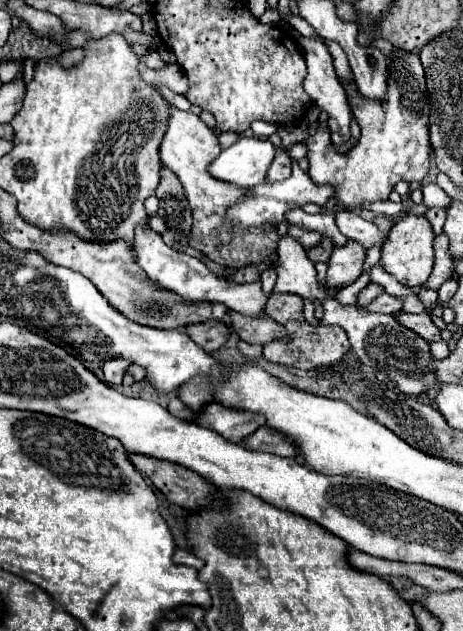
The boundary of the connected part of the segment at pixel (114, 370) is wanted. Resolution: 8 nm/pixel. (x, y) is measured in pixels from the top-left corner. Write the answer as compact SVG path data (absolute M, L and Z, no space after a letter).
M112 358L112 360L106 360L106 362L102 364L106 382L118 388L118 386L122 384L122 376L124 376L124 372L126 372L126 368L128 368L130 364L132 364L132 362L126 362L124 358Z

